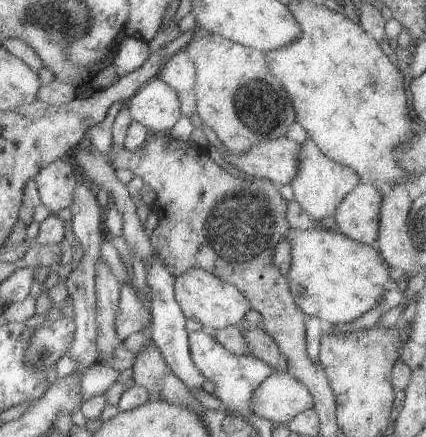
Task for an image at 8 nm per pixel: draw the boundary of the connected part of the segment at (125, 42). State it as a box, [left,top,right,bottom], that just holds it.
[113,36,149,77]

